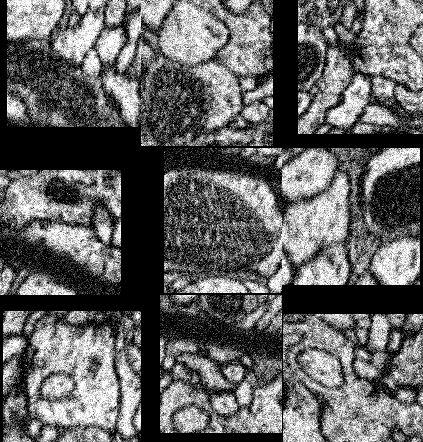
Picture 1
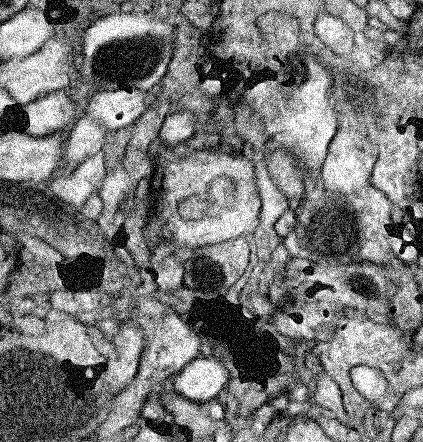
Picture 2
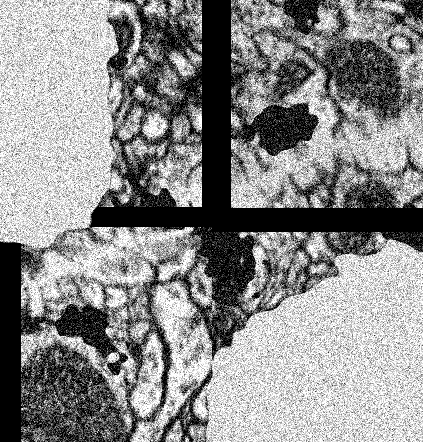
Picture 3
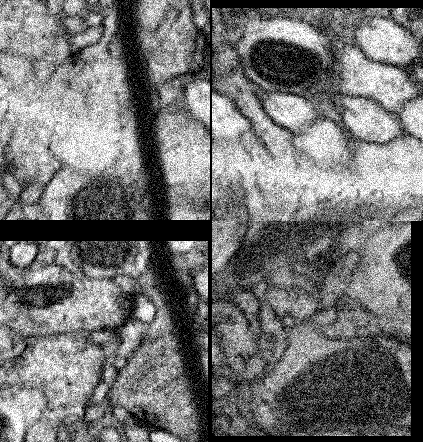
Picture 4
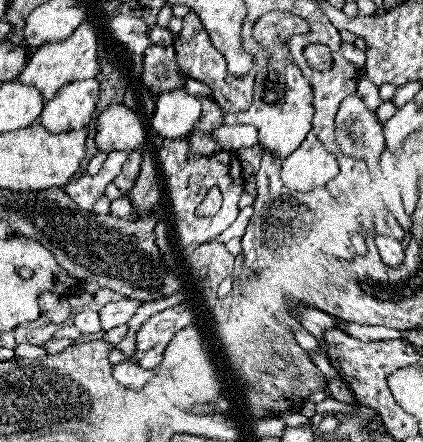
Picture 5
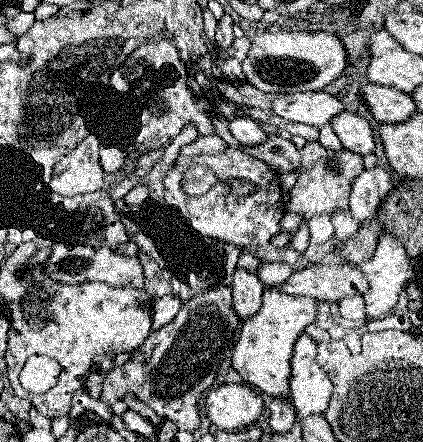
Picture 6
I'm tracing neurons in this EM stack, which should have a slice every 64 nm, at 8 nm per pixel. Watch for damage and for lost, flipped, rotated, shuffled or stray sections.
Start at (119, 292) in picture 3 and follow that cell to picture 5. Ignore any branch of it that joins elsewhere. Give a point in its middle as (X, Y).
(116, 314)

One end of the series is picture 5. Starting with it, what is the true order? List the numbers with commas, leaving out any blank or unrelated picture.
5, 4, 1, 2, 3, 6

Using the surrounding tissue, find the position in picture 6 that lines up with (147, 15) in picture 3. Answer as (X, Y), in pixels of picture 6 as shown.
(232, 49)

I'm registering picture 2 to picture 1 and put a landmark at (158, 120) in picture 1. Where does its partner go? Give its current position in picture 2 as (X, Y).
(313, 238)

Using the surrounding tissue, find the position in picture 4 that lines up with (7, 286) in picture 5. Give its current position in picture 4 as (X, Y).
(370, 268)

